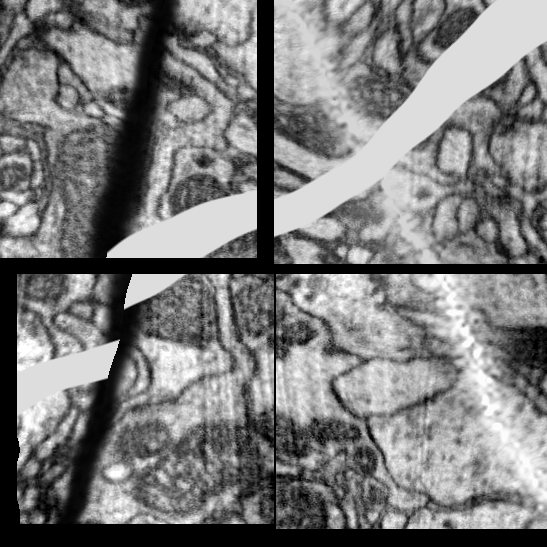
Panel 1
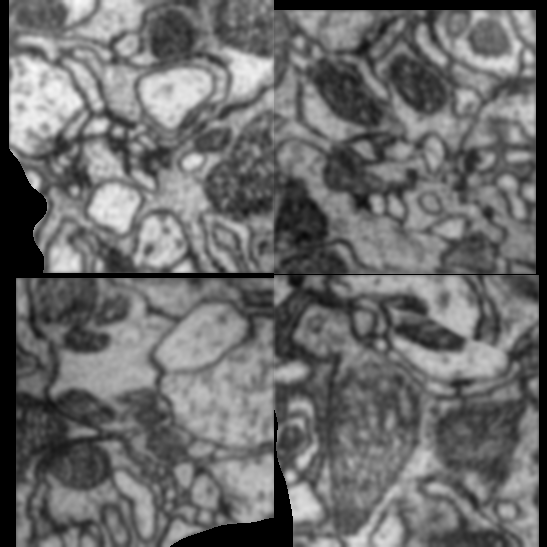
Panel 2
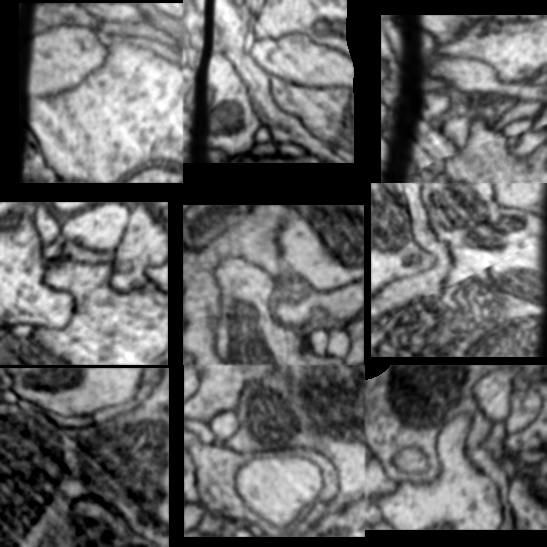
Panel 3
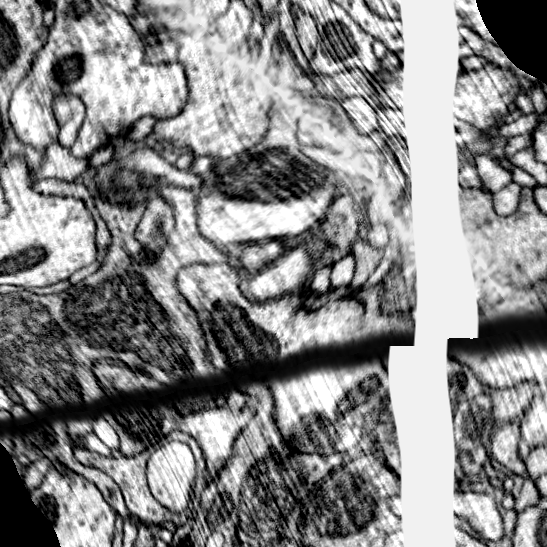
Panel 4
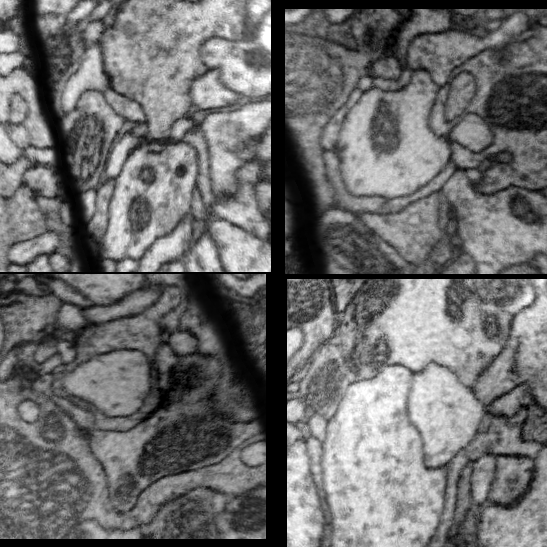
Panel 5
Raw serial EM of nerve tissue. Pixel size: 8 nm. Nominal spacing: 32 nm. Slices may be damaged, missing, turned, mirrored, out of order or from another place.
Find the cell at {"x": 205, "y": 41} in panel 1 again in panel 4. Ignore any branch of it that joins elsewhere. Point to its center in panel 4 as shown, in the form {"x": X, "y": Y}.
{"x": 143, "y": 129}

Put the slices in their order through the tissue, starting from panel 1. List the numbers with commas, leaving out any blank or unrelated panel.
1, 4, 3, 2, 5

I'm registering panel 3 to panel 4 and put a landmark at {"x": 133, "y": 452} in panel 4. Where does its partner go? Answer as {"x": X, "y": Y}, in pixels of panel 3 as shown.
{"x": 240, "y": 448}

